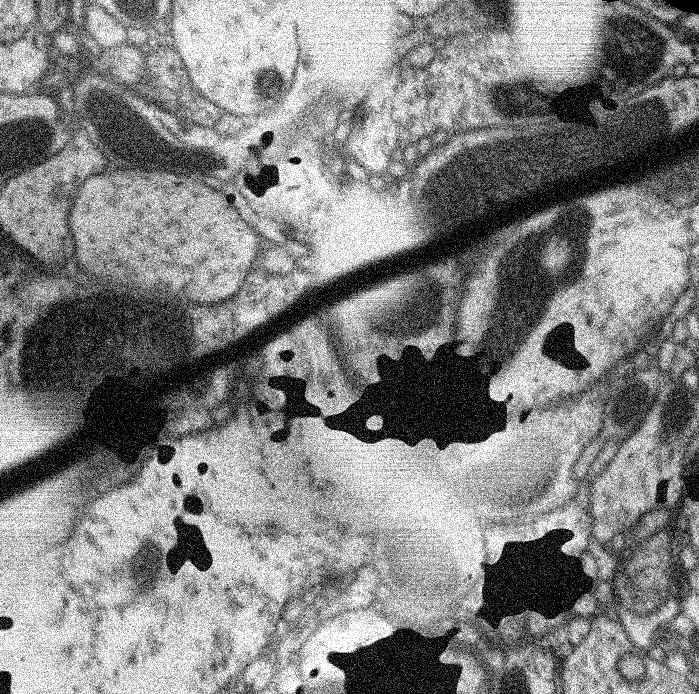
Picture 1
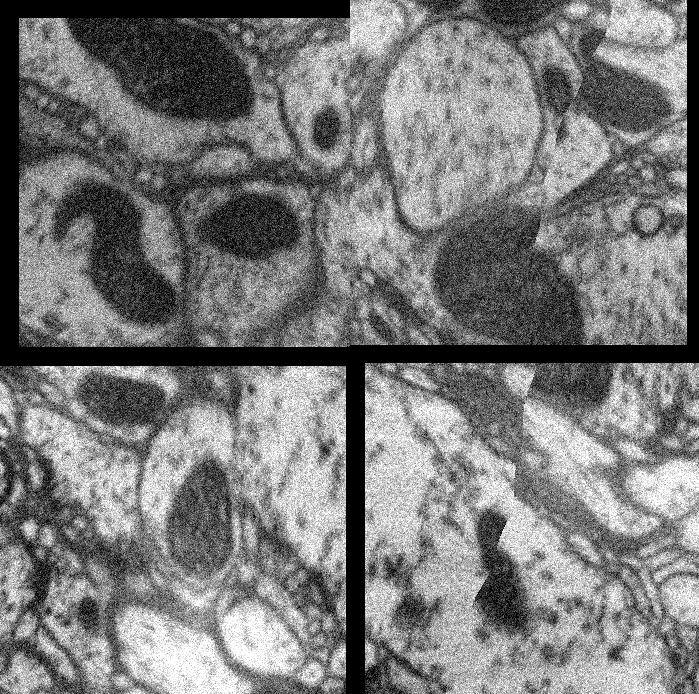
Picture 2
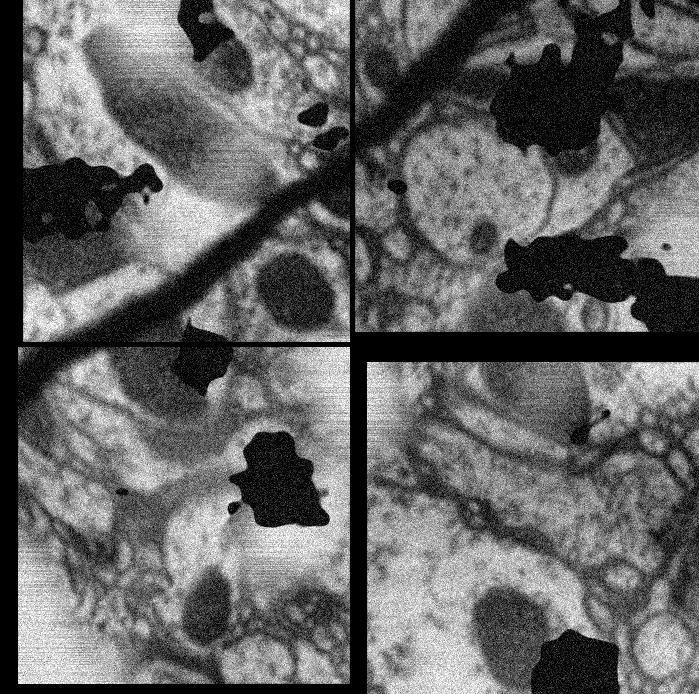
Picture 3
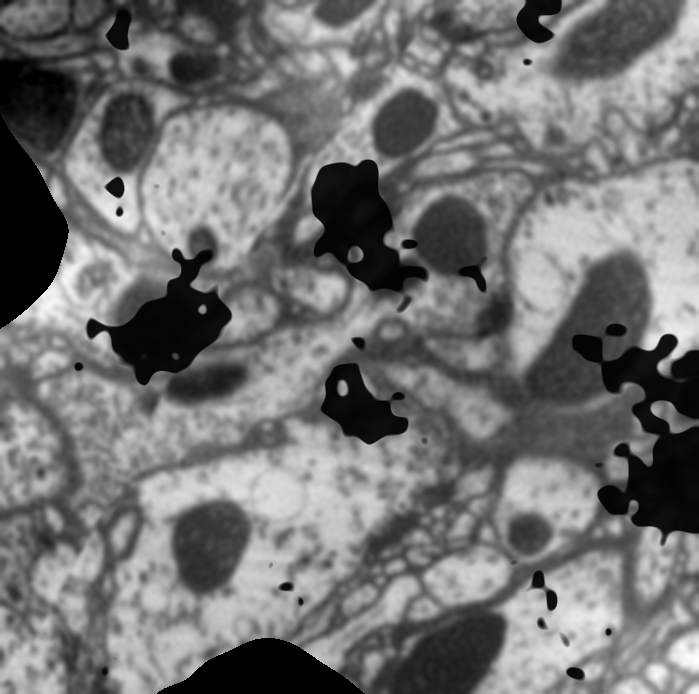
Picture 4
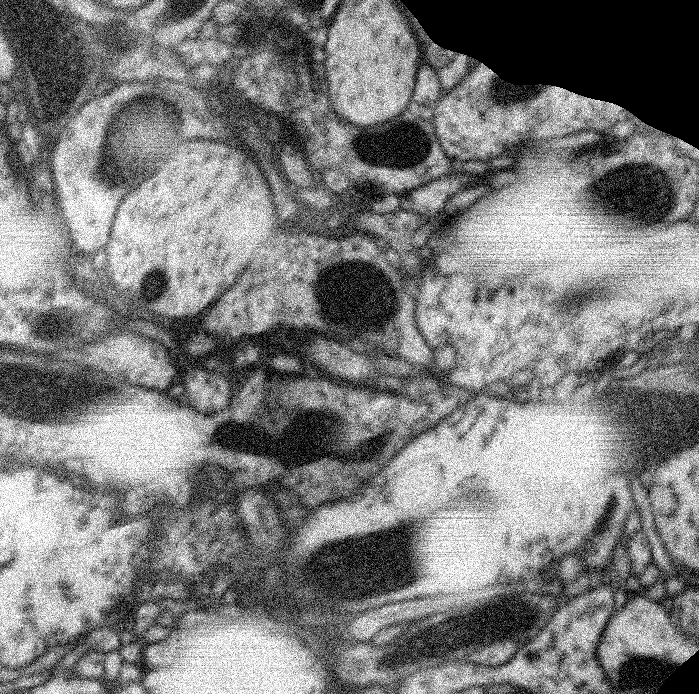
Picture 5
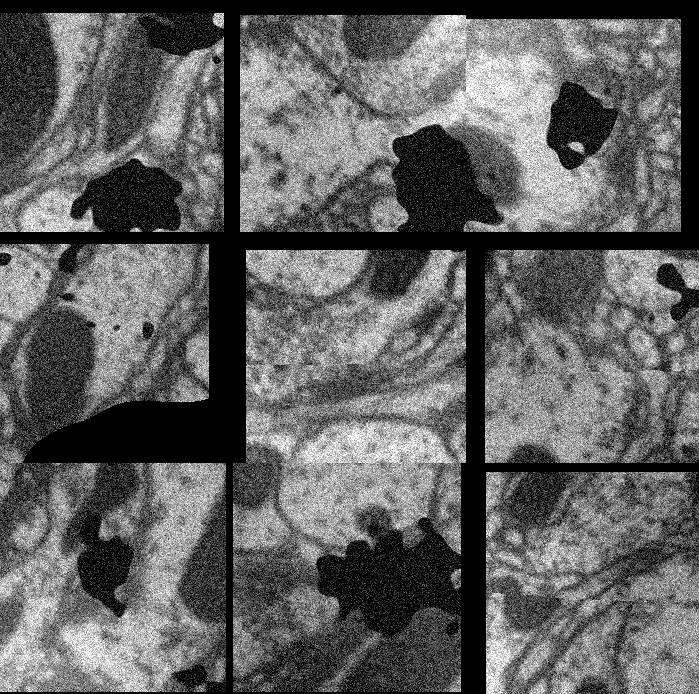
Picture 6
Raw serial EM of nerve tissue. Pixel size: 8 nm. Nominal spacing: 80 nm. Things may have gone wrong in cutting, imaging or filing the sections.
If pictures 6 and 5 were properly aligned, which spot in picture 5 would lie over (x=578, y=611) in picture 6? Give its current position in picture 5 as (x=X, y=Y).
(x=388, y=370)

